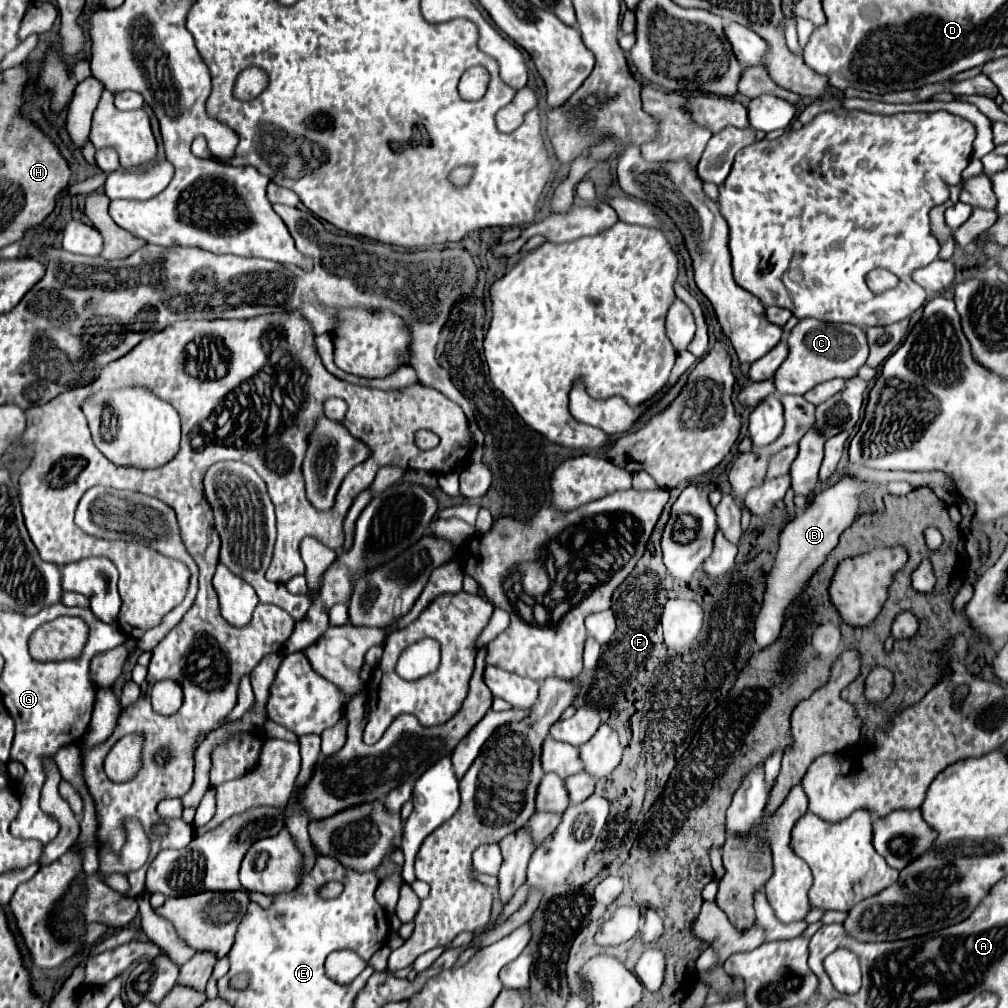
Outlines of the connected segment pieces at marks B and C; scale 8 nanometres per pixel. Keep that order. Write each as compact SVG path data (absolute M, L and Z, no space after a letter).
M848 472L842 476L840 482L816 494L810 506L786 524L780 534L780 550L776 554L776 564L768 576L764 606L756 618L754 638L760 648L770 646L778 638L778 632L782 630L782 612L786 612L790 596L794 596L794 592L802 592L806 576L810 576L810 572L814 572L814 568L818 568L818 564L826 560L826 556L836 548L840 534L854 524L860 514L860 498L870 490L870 486L870 482L862 482Z
M816 318L800 320L788 338L790 356L774 374L774 384L780 394L806 394L816 384L832 378L854 378L858 368L868 358L866 332L854 324L832 324Z

